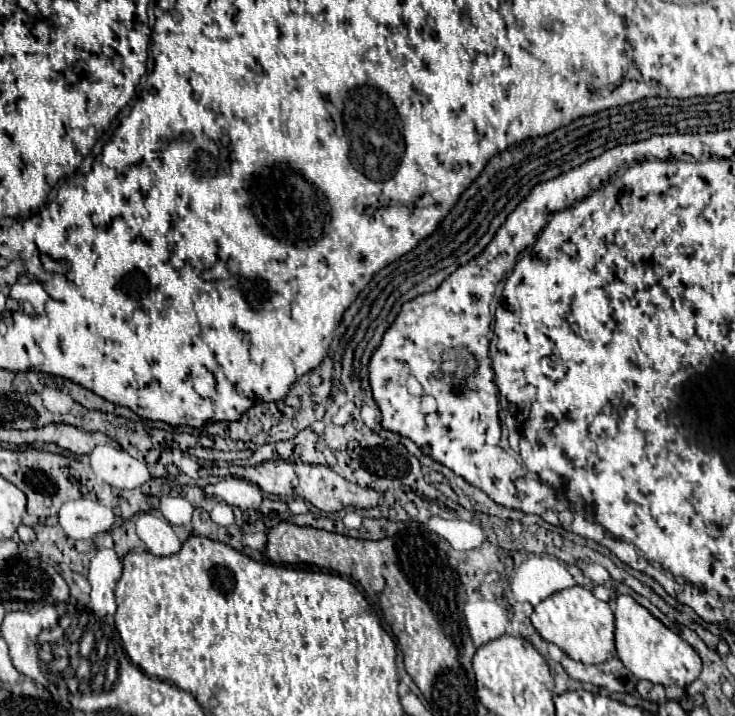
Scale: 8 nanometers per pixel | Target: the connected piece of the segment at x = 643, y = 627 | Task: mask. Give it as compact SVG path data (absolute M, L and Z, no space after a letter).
M618 595L616 599L616 653L618 659L636 675L636 679L648 679L652 683L664 687L680 687L686 689L702 669L702 661L698 653L680 639L678 633L670 631L662 621L658 621L646 607L642 607L630 595Z

